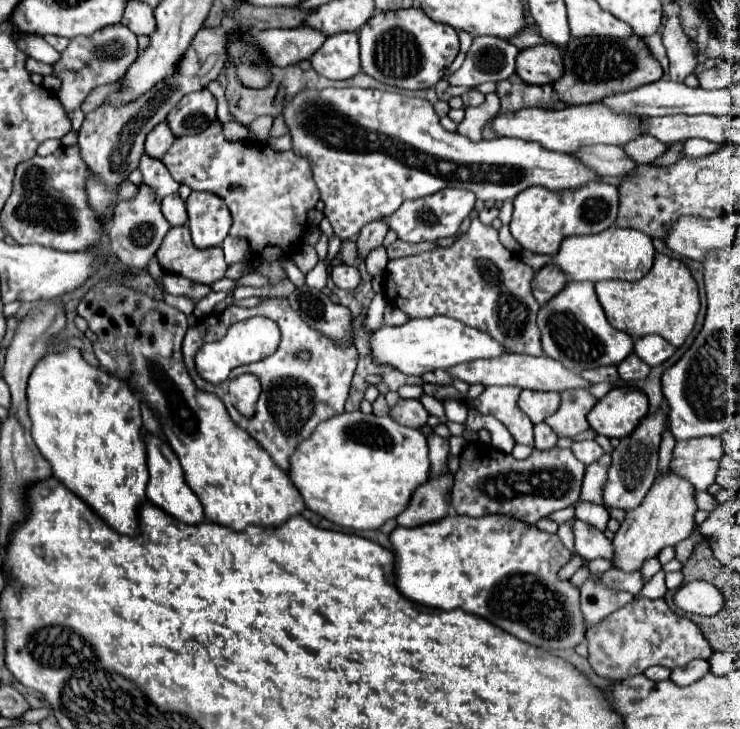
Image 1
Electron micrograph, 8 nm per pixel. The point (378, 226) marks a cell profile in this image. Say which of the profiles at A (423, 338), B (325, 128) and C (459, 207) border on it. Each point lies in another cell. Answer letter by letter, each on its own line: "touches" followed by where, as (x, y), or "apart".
A: apart
B: touches (366, 225)
C: touches (388, 224)

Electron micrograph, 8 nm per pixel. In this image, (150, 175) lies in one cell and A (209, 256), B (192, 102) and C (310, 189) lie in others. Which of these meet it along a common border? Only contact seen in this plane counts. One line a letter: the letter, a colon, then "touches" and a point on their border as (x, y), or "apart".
A: apart
B: apart
C: touches (170, 173)

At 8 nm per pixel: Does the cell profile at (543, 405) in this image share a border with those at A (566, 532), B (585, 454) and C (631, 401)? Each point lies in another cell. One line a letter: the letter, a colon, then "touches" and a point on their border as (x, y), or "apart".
A: apart
B: apart
C: apart

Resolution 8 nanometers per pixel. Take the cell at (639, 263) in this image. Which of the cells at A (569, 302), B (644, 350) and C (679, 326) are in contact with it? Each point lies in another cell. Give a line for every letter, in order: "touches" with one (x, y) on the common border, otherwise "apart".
A: touches (581, 281)
B: apart
C: touches (626, 279)

